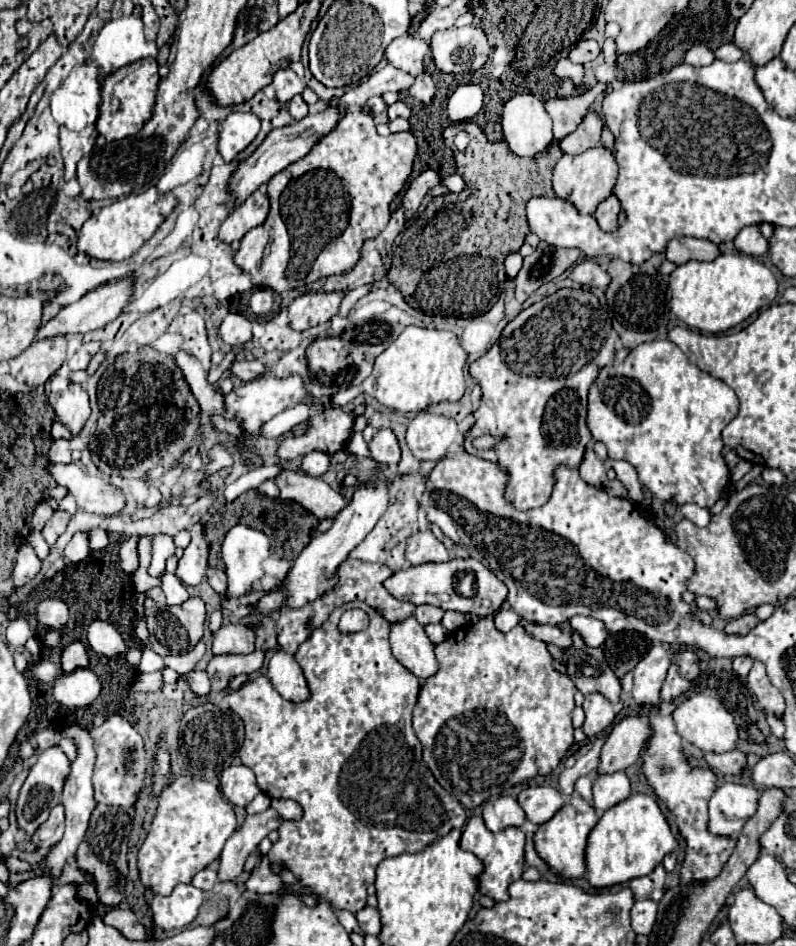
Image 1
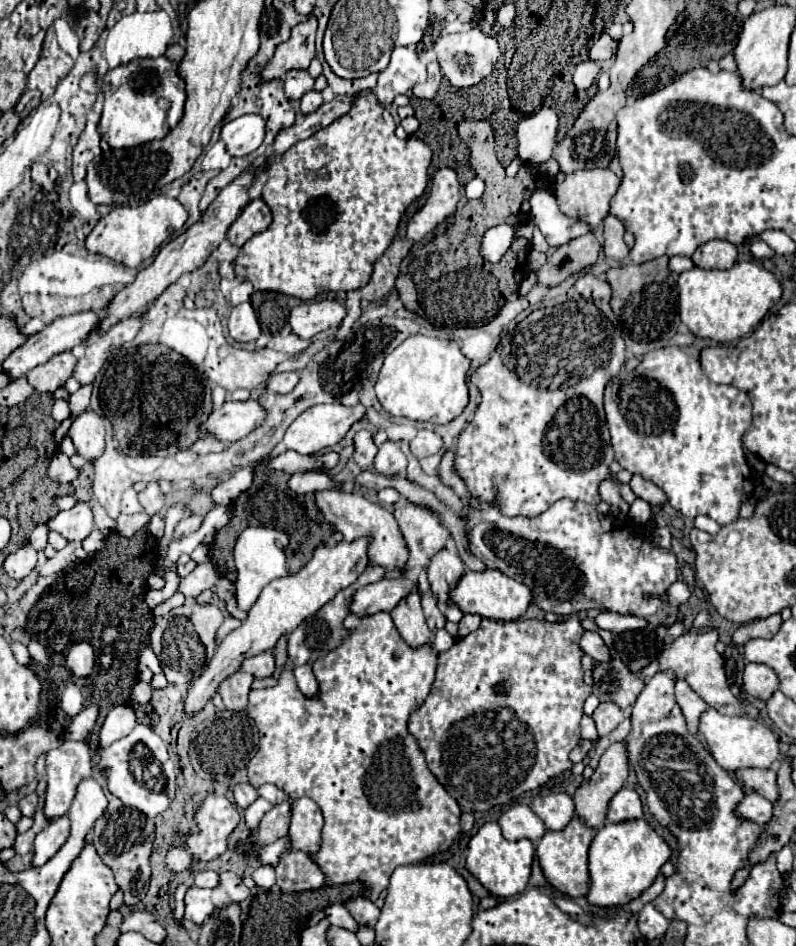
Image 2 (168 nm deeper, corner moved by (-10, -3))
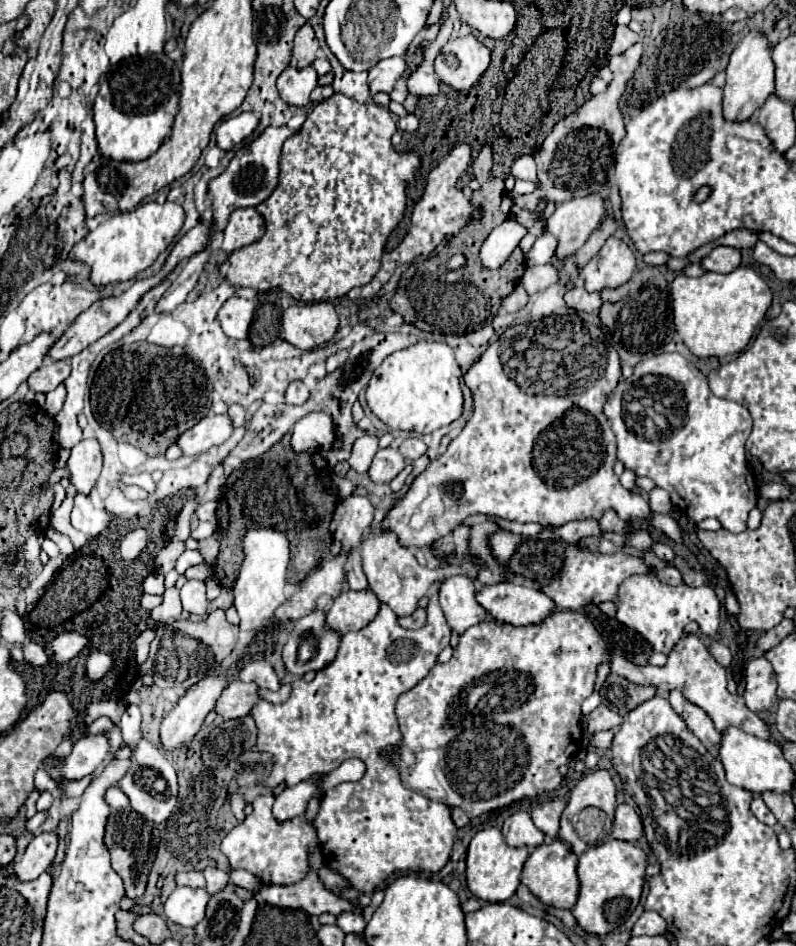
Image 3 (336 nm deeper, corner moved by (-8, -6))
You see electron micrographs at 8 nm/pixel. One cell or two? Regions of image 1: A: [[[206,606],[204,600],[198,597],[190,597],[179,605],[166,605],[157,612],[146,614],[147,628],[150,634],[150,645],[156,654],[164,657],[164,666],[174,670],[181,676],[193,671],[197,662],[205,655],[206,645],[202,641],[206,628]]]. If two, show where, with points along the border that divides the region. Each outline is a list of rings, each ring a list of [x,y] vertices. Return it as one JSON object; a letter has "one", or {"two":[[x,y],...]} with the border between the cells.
{"A":{"two":[[201,641],[189,651],[179,654],[168,654],[164,657]]}}

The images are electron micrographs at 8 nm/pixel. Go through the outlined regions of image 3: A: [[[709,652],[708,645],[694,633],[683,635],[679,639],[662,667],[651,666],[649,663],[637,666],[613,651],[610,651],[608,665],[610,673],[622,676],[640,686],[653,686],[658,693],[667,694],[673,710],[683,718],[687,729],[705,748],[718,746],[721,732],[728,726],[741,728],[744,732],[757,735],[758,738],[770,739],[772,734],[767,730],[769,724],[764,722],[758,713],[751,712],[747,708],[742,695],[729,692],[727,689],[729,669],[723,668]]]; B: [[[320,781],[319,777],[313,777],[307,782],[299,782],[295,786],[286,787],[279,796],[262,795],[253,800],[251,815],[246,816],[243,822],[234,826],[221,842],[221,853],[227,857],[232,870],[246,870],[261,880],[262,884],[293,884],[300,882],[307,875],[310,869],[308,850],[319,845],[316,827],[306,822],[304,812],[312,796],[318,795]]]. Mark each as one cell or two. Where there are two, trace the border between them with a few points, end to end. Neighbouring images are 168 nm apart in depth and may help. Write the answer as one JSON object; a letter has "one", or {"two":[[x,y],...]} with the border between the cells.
{"A":{"two":[[667,694],[673,689],[678,689],[706,713],[720,732]]},"B":{"two":[[275,797],[271,806],[271,812],[277,821],[286,821],[301,814],[303,815]]}}

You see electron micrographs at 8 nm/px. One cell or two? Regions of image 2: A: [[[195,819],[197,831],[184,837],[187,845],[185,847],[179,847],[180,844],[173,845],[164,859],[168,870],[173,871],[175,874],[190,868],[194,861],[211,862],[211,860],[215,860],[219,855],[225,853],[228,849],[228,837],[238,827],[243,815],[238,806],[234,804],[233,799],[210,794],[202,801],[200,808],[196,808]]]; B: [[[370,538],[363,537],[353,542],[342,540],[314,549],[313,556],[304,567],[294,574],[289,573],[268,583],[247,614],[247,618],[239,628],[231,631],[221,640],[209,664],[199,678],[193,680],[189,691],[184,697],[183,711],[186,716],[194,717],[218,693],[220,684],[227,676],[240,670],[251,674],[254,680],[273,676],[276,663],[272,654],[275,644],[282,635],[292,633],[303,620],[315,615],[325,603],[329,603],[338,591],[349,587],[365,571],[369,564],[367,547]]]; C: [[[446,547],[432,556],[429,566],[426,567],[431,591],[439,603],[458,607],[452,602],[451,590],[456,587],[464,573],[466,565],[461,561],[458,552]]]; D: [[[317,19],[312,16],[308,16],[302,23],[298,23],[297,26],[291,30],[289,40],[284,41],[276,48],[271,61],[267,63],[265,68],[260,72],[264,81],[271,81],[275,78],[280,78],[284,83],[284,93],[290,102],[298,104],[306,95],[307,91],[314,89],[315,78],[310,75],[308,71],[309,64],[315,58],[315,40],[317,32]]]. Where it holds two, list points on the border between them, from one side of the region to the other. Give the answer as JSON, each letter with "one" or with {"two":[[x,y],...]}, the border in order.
{"A":"one","B":{"two":[[271,650],[267,649],[259,654],[249,655],[241,663],[240,669]]},"C":"one","D":{"two":[[307,70],[291,68],[281,79]]}}

